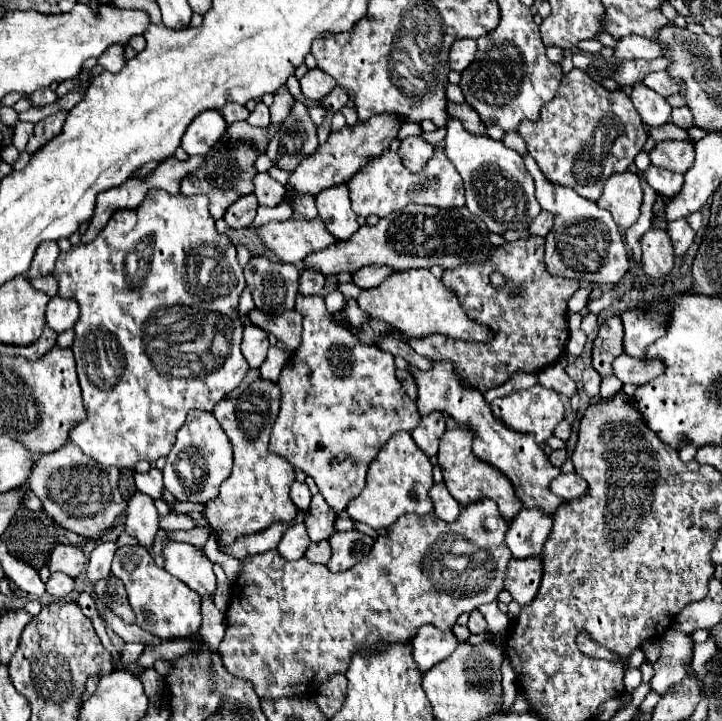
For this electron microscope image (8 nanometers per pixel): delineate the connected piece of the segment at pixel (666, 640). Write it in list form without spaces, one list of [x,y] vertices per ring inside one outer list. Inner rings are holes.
[[[669,629],[661,639],[661,657],[653,663],[655,675],[651,679],[651,689],[663,695],[671,685],[677,685],[687,675],[687,665],[693,657],[693,637]]]

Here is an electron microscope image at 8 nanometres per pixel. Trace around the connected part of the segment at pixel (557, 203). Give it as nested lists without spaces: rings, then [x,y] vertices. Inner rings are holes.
[[[530,155],[524,157],[524,163],[537,187],[539,205],[545,211],[555,213],[555,225],[551,233],[545,237],[547,271],[557,277],[569,277],[569,279],[599,283],[599,285],[615,285],[629,271],[631,257],[611,213],[601,209],[597,203],[577,195],[569,187],[561,187],[547,181]]]

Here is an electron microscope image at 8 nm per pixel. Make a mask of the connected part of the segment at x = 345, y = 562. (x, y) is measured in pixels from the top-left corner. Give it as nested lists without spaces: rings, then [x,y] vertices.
[[[351,529],[351,531],[333,533],[329,543],[333,549],[333,557],[329,559],[327,567],[339,573],[357,565],[371,551],[371,545],[375,543],[375,539],[365,533],[359,533],[357,529]]]

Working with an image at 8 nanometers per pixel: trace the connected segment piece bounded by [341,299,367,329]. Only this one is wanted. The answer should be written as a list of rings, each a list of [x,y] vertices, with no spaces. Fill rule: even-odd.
[[[347,299],[347,305],[341,309],[341,315],[343,315],[355,329],[359,329],[359,327],[365,323],[365,319],[367,319],[367,313],[363,313],[363,311],[359,309],[359,305],[357,305],[355,299]]]

